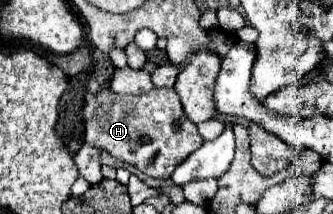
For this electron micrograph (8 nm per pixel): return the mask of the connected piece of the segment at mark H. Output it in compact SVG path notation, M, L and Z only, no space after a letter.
M153 88L141 96L121 96L113 90L99 90L83 108L83 122L87 144L109 152L113 158L159 180L169 180L183 158L203 144L197 126L185 116L181 100L173 88Z

